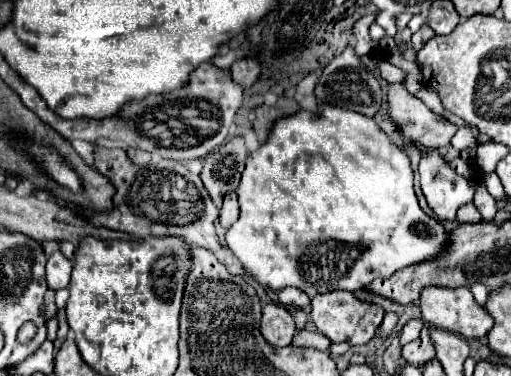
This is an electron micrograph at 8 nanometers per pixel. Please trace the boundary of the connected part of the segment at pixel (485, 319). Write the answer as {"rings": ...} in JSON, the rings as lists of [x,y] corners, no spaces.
{"rings":[[[427,286],[421,290],[419,308],[423,322],[431,326],[443,326],[445,330],[455,330],[455,334],[463,334],[463,338],[485,338],[487,332],[493,328],[491,314],[479,306],[471,294],[469,288],[439,288],[439,286]]]}

